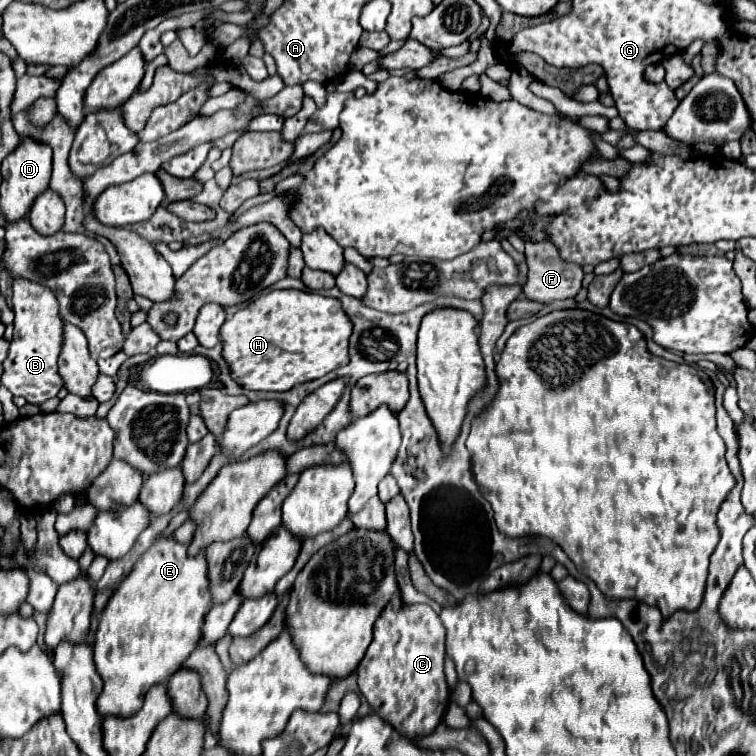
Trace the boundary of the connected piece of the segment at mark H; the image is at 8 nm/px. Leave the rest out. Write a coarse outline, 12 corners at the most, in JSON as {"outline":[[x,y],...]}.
{"outline":[[272,290],[220,328],[232,378],[286,392],[348,364],[342,302]]}

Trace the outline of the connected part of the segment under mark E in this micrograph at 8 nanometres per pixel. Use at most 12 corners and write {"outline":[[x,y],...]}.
{"outline":[[156,540],[96,630],[102,716],[130,716],[200,640],[206,558]]}

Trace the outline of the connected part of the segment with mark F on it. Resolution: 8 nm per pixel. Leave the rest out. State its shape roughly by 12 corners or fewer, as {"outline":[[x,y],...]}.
{"outline":[[525,240],[522,294],[546,304],[580,292],[582,268],[550,240]]}

